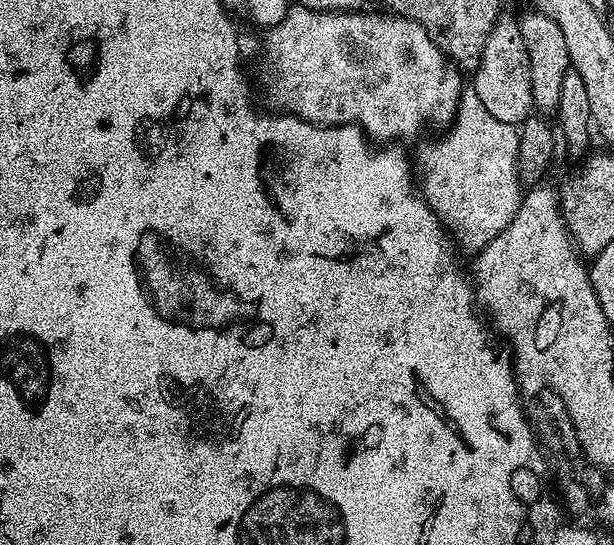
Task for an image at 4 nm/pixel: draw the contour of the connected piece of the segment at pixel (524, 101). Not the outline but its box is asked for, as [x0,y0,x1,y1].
[474,18,534,126]

